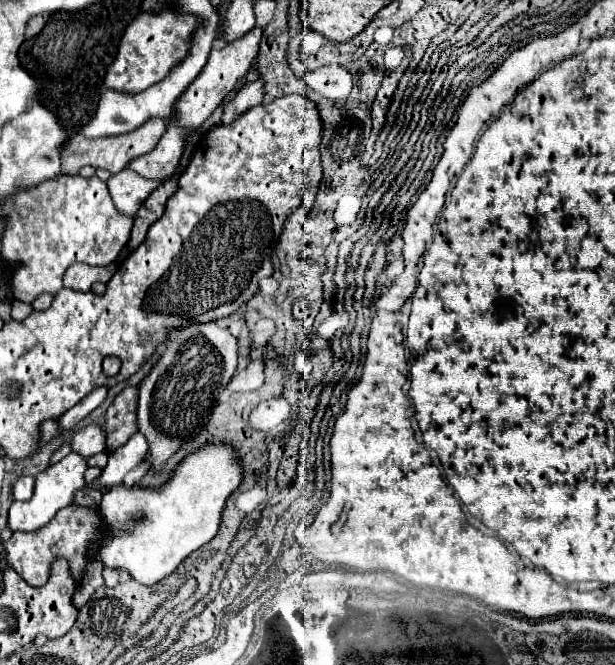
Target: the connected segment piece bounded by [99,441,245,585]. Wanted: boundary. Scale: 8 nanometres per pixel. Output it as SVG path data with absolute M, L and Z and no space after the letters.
M217 441L217 443L207 443L197 451L193 451L191 455L187 455L177 465L177 469L167 479L167 483L163 483L161 487L141 487L141 485L127 487L125 483L109 487L109 491L103 493L99 513L105 519L105 523L111 527L111 531L109 537L103 541L99 559L109 569L125 569L135 581L143 585L159 583L161 579L169 577L183 563L185 557L189 557L195 549L203 547L217 535L225 501L233 491L239 489L243 481L243 473L245 469L235 447Z

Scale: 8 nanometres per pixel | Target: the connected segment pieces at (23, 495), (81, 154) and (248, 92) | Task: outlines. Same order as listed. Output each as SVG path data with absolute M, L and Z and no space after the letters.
M21 477L15 487L13 487L13 497L15 499L21 499L21 501L27 501L33 493L33 477Z
M147 121L147 125L141 125L139 129L131 131L131 133L125 133L123 137L103 137L103 139L89 139L89 137L83 137L83 135L75 135L65 151L63 151L63 159L61 159L61 173L65 175L77 175L77 171L85 165L91 165L95 169L107 169L111 171L113 175L123 171L135 157L139 155L145 155L145 153L151 153L157 143L161 141L161 137L165 135L167 127L163 125L163 121Z
M257 79L245 87L241 87L237 91L237 95L225 105L223 111L223 123L233 123L241 113L245 113L249 107L263 103L265 97L265 89L263 89L263 81Z

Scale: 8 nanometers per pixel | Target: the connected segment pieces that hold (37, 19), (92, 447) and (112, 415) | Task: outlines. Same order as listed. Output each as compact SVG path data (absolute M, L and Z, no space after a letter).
M41 14L31 17L26 25L25 38L35 38L43 30L43 27L46 25L47 22L47 17L42 16Z
M87 425L73 437L73 449L83 457L101 453L103 447L105 447L105 437L97 425Z
M125 387L107 409L107 445L117 449L137 431L137 389Z

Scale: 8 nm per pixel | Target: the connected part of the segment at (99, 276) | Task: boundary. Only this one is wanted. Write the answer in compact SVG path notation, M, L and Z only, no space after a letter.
M75 263L65 271L65 287L73 289L73 291L89 291L93 283L101 281L101 283L109 283L109 279L113 277L113 265L107 267L89 267L83 263Z

